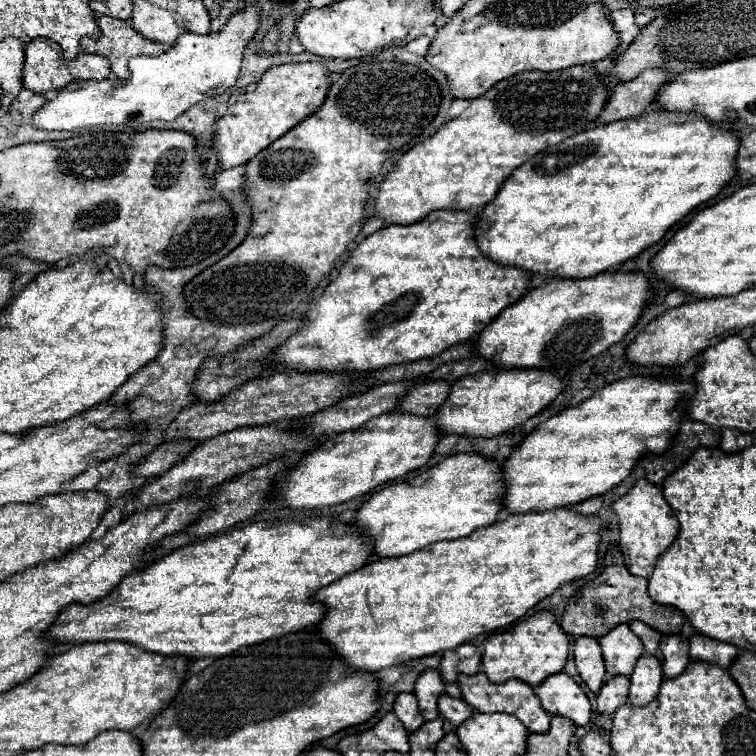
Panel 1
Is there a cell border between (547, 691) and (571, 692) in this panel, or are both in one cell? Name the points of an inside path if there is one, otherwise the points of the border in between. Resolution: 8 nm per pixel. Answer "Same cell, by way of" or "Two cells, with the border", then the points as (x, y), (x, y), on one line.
Same cell, by way of (570, 691)

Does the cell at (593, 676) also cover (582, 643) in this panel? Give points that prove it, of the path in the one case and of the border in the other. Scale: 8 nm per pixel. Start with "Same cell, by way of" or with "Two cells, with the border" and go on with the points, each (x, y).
Same cell, by way of (592, 671), (592, 645)

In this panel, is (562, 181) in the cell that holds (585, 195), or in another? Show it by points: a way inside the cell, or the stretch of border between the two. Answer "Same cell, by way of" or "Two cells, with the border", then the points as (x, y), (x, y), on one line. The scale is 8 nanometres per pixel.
Same cell, by way of (571, 192)

